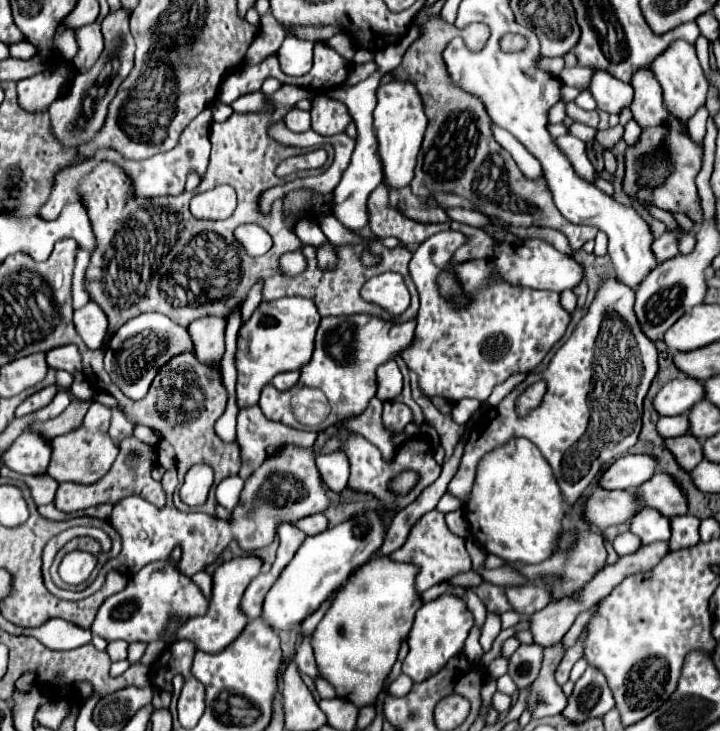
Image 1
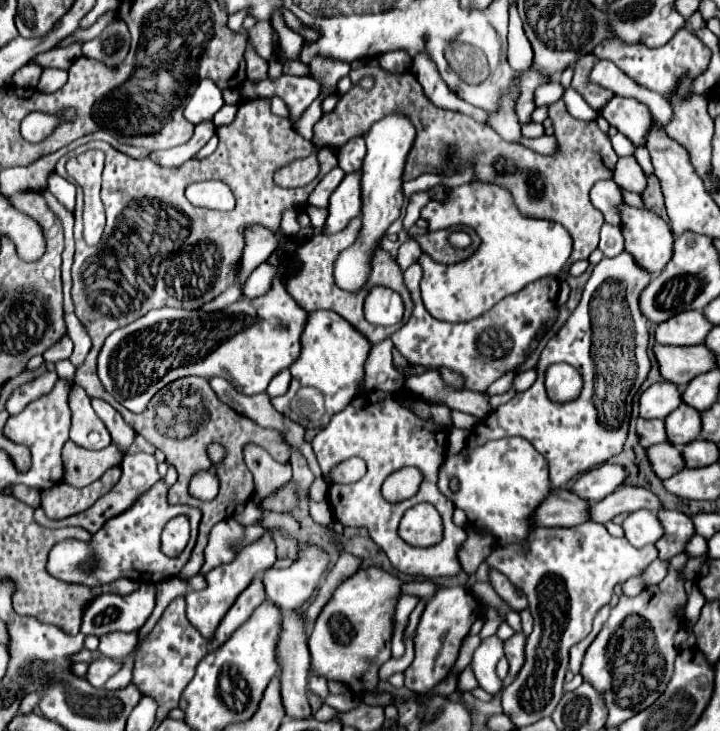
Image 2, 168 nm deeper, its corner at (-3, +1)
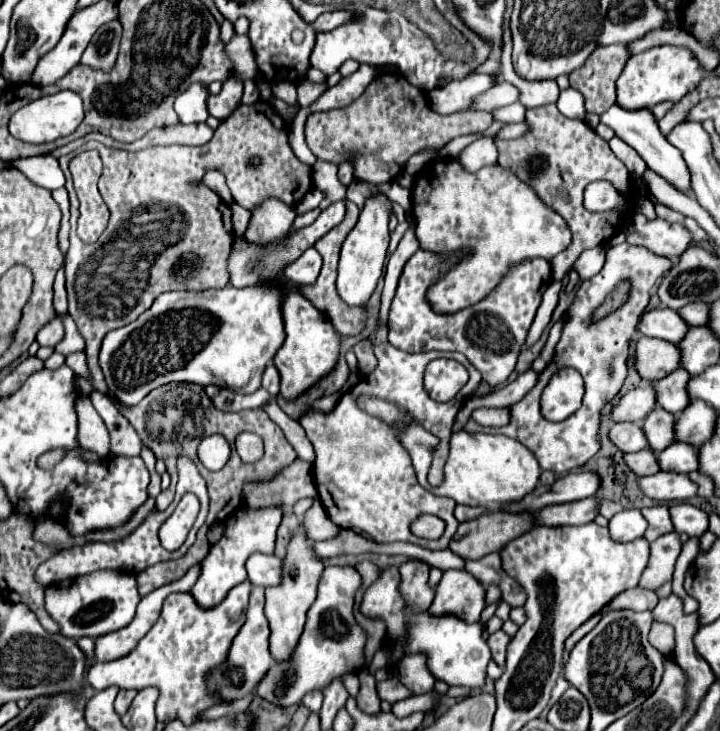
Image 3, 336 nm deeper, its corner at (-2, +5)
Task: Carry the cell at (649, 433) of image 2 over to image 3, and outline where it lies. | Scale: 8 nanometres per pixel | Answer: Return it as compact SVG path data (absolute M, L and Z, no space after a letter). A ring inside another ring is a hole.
M614 423L614 427L610 429L610 439L624 453L642 451L648 447L648 439L644 435L644 429L636 423Z

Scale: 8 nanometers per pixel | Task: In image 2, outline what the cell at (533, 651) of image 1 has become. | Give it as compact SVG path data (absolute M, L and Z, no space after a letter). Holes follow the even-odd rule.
M515 633L513 637L509 637L507 641L503 641L503 649L505 649L505 657L509 661L509 675L515 677L517 671L521 669L521 663L525 659L525 635L523 633Z

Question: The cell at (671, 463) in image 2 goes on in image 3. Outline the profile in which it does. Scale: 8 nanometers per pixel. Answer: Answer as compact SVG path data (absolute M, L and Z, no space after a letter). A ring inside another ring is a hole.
M644 449L644 451L636 451L636 453L626 453L624 459L626 459L628 467L630 467L636 475L640 475L640 477L644 477L644 475L654 475L654 473L660 471L660 467L658 467L658 463L656 463L654 451Z

